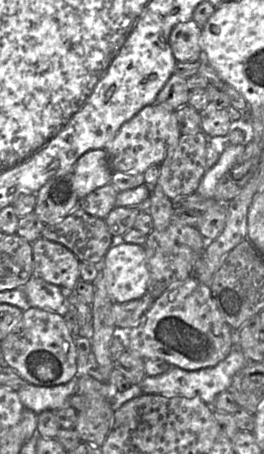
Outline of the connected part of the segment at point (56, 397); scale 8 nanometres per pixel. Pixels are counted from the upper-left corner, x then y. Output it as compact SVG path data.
M78 377L65 384L37 386L26 383L18 391L18 397L25 409L40 414L45 410L57 410L69 405L69 399L76 393Z

